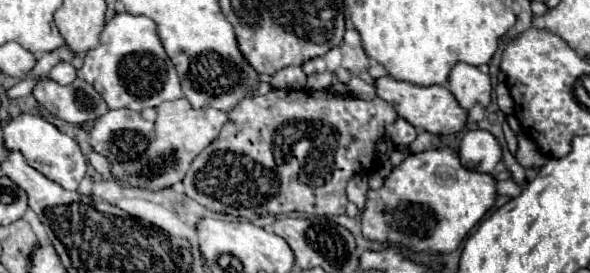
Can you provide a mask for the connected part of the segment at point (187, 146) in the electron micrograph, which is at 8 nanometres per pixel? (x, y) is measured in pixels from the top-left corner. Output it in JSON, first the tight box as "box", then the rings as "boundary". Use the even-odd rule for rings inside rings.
{"box":[110,98,228,192],"boundary":[[[186,98],[164,102],[156,110],[158,110],[158,118],[154,122],[152,142],[148,142],[148,150],[144,150],[144,154],[140,154],[140,158],[134,158],[132,162],[110,164],[112,176],[122,186],[136,186],[148,192],[160,192],[164,188],[174,186],[176,182],[182,182],[196,154],[200,154],[200,150],[204,150],[208,144],[216,140],[218,132],[228,120],[228,114],[222,110],[214,110],[214,108],[194,110]]]}

